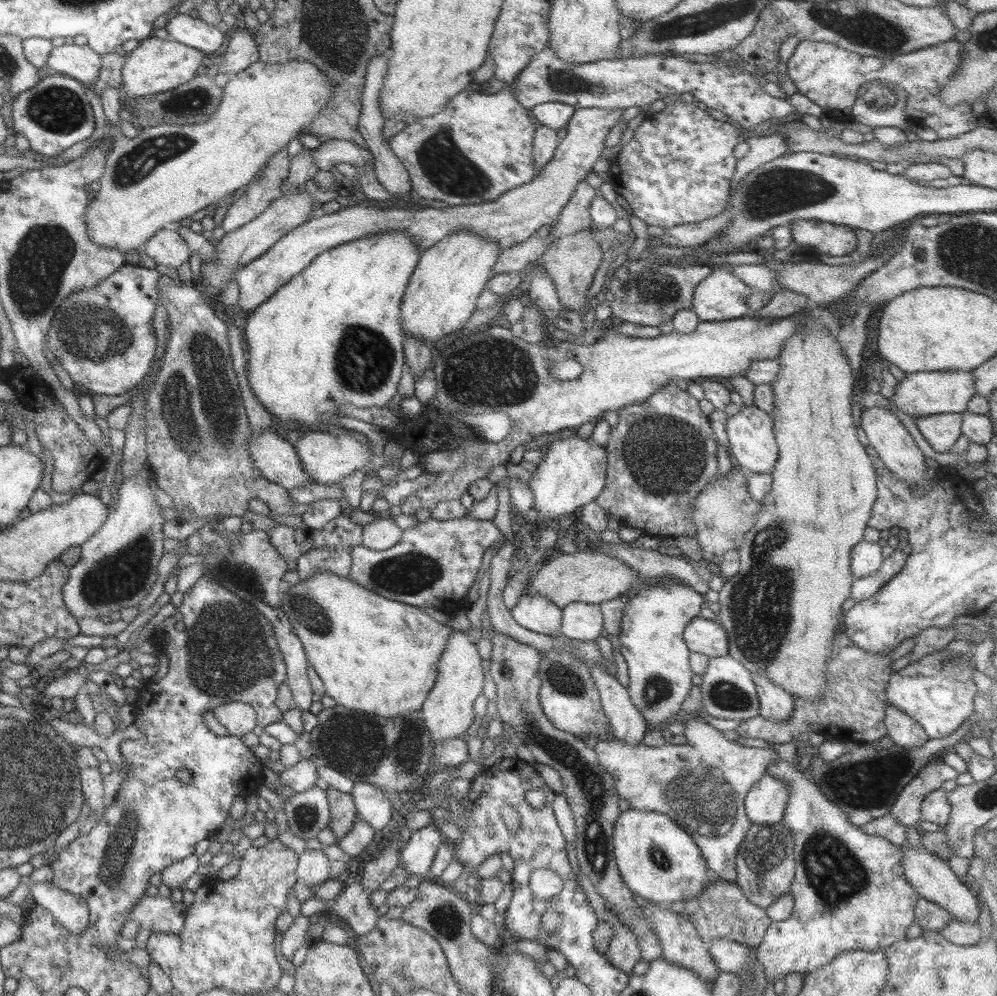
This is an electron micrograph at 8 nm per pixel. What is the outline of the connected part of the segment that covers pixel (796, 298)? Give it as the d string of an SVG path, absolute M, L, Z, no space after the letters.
M785 289L776 291L765 307L756 312L743 313L742 318L763 318L763 320L777 320L777 318L791 317L808 304L807 298Z

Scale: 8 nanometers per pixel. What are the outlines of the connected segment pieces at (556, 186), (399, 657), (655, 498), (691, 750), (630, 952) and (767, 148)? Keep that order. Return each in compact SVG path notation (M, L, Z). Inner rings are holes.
M578 108L573 111L573 115L569 118L565 136L561 138L561 142L556 145L553 157L541 168L539 174L525 184L516 186L507 192L501 194L497 199L486 203L474 205L459 205L444 209L436 209L425 207L419 209L381 209L367 205L361 200L343 202L343 205L336 212L330 214L318 213L317 216L309 219L307 222L295 226L286 232L281 238L277 239L261 256L254 258L247 265L243 265L241 269L235 270L231 275L231 282L237 284L239 289L239 300L237 300L235 309L245 314L256 309L261 303L268 300L281 285L285 284L289 279L301 273L311 261L321 252L328 251L333 247L337 247L345 242L351 242L367 235L375 233L385 233L385 231L405 231L409 237L413 238L413 243L417 245L417 251L425 251L433 244L439 242L443 237L447 237L449 233L457 231L457 229L469 230L473 233L485 237L491 241L495 241L499 245L499 250L515 246L519 242L527 240L536 230L539 230L543 224L551 225L551 222L557 218L559 212L565 204L567 204L571 194L579 181L587 176L587 172L591 172L591 167L600 158L604 148L603 141L609 129L617 124L623 110L601 110L601 108Z
M321 572L295 585L283 586L279 598L281 610L305 652L308 665L321 679L323 694L343 708L387 719L395 719L399 715L421 709L437 676L437 659L450 632L458 629L451 620L439 623L419 607L383 598L335 574Z
M665 383L661 389L653 392L649 399L631 405L625 405L616 410L618 414L617 423L610 426L607 444L605 444L604 451L606 456L606 470L605 480L601 493L596 496L592 501L597 504L608 517L614 517L622 526L628 528L635 528L641 531L644 535L656 536L658 538L663 537L693 537L696 533L695 528L690 524L688 520L688 514L690 514L690 506L692 506L695 495L697 495L707 483L711 481L713 475L717 472L717 459L715 458L715 452L717 442L714 434L709 427L708 416L705 416L699 406L697 406L697 400L689 395L687 391L680 390L675 383Z
M695 716L677 717L683 723L685 742L681 745L665 744L661 746L635 745L617 742L603 735L594 746L595 758L601 769L613 778L617 798L627 800L629 808L666 814L677 823L695 841L706 867L715 872L718 879L733 882L737 847L747 829L749 819L744 813L743 799L751 786L760 780L771 762L778 756L769 748L742 746L723 737L723 733L701 718Z
M613 914L607 920L611 926L611 935L607 950L604 952L605 958L618 970L631 976L635 962L640 960L640 950L637 946L636 936L627 930L619 919L613 918Z
M772 131L770 135L760 137L749 134L749 137L744 141L748 144L749 151L743 158L736 160L734 172L729 183L730 195L733 194L733 190L737 188L739 180L745 174L749 174L750 171L755 170L761 164L770 162L788 152L787 145L785 145L785 137L781 133Z

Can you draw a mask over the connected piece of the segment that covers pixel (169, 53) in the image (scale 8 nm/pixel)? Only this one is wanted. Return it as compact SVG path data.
M152 35L141 39L139 46L125 55L121 68L121 95L129 100L135 100L137 97L173 90L187 83L195 75L195 70L201 65L205 56L189 46L170 39L159 40Z

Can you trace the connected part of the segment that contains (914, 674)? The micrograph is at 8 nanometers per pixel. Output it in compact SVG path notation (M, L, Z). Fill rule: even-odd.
M944 647L908 663L891 673L884 690L886 704L917 722L929 739L950 735L973 713L976 690L971 667L972 653L954 659L947 657L947 654L949 652Z

